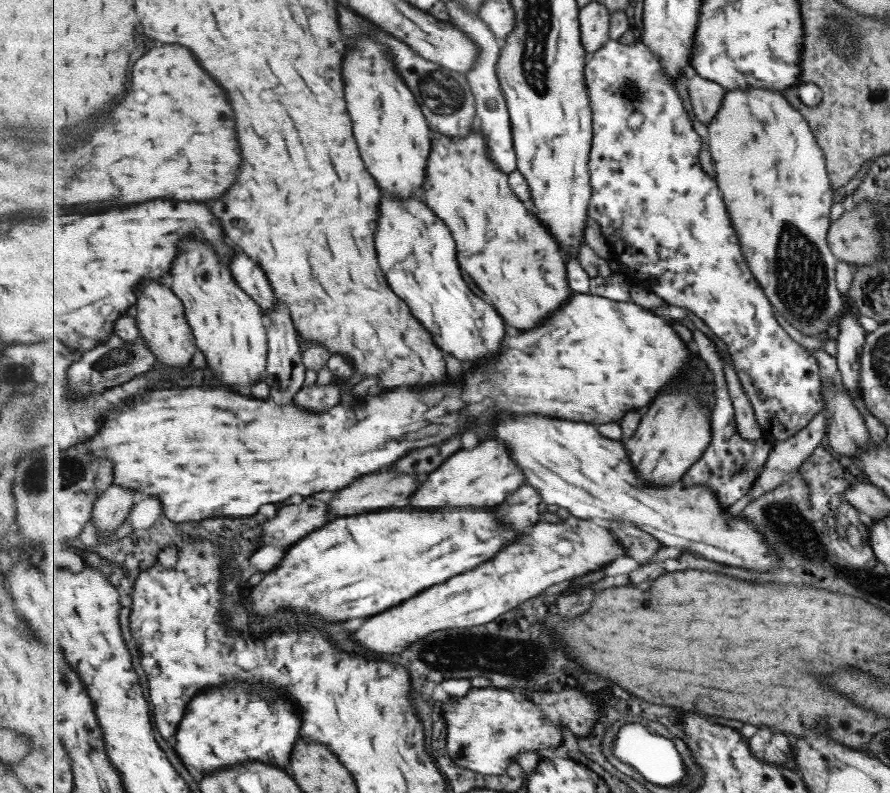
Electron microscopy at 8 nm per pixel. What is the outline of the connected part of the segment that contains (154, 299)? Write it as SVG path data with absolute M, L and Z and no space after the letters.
M147 280L143 288L139 288L139 304L137 304L137 323L140 336L145 337L149 349L157 355L157 361L165 363L167 366L187 366L193 360L193 354L198 350L195 340L195 333L191 329L187 320L186 308L183 300L177 298L177 294L157 282L157 280Z

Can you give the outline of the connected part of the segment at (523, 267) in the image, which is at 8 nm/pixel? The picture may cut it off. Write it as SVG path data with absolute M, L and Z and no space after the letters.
M475 125L471 134L463 138L449 137L435 131L427 182L423 187L423 198L454 232L458 244L458 260L462 269L476 286L490 298L492 304L505 320L509 320L519 330L535 328L545 320L545 316L555 314L559 307L570 302L573 292L567 272L567 258L559 241L537 215L529 211L525 202L511 189L510 175L499 168L491 159L487 137L481 126Z

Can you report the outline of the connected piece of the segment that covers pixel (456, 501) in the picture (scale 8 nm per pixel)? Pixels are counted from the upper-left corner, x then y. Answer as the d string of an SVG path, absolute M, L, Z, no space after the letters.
M487 440L473 450L461 450L453 454L439 470L435 470L429 476L427 484L421 486L411 506L417 508L495 506L507 500L523 485L527 485L527 477L523 468L516 464L511 456L511 449L497 440Z

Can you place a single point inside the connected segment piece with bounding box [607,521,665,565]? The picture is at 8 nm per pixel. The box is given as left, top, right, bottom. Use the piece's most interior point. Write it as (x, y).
(641, 546)

